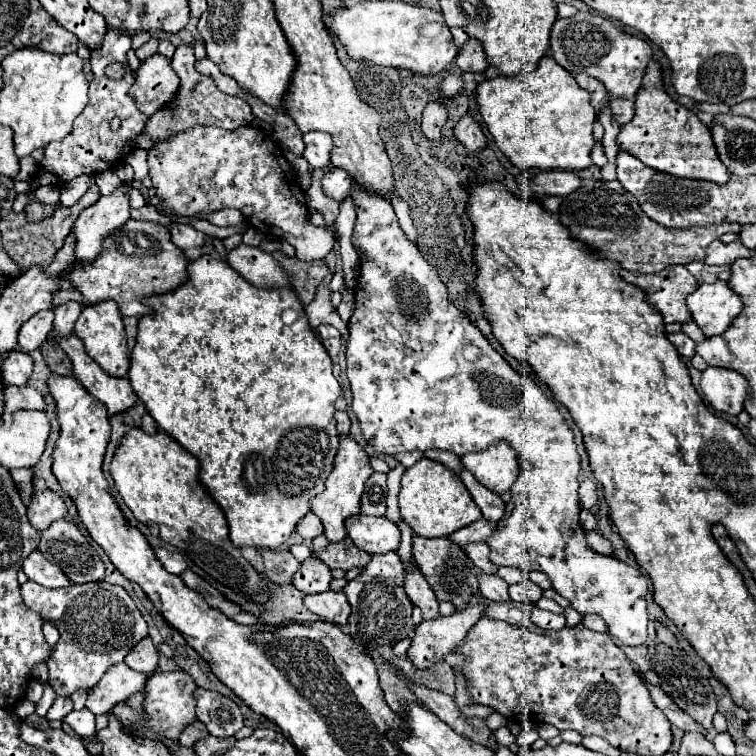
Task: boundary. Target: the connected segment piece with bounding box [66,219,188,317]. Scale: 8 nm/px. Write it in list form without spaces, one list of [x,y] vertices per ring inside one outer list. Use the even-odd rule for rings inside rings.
[[[128,219],[126,225],[122,225],[122,229],[118,229],[118,233],[114,233],[114,237],[110,237],[104,245],[106,249],[102,249],[90,265],[80,265],[66,275],[74,289],[82,293],[82,305],[96,305],[112,299],[118,303],[124,317],[142,317],[148,313],[148,307],[140,303],[140,297],[166,293],[186,281],[188,259],[182,249],[170,241],[168,229],[158,223]]]

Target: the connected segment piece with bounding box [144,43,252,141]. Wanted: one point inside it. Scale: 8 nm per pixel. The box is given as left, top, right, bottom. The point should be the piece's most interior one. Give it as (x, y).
(200, 102)

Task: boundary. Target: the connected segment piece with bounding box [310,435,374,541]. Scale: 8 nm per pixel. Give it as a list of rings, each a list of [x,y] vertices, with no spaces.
[[[342,435],[338,453],[336,453],[336,461],[334,461],[334,469],[326,479],[326,489],[310,501],[312,511],[322,519],[324,533],[330,541],[342,541],[346,537],[344,521],[346,521],[346,517],[360,513],[360,497],[364,493],[364,483],[372,473],[374,471],[370,467],[370,457],[366,455],[366,451],[352,437]]]

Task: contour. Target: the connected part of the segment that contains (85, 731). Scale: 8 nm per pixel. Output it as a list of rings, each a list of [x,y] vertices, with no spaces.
[[[80,709],[80,711],[72,711],[66,715],[64,719],[80,737],[92,737],[96,733],[96,723],[94,723],[94,715],[88,709]]]

